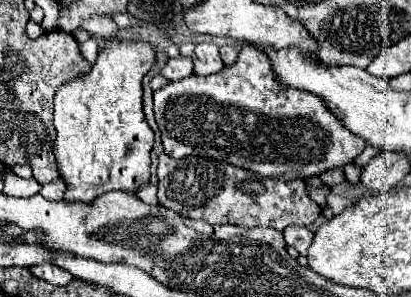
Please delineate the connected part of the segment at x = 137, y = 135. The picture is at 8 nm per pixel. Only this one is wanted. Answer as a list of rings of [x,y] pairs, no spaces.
[[[113,39],[101,45],[97,61],[91,71],[63,83],[55,93],[55,157],[59,163],[61,179],[67,183],[65,199],[69,201],[93,201],[97,195],[113,189],[135,191],[141,183],[149,181],[149,153],[153,147],[153,131],[147,125],[141,97],[141,81],[155,65],[155,47],[147,41]]]

